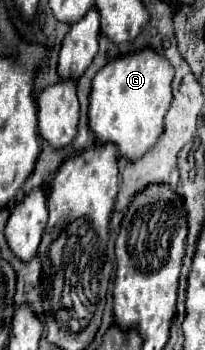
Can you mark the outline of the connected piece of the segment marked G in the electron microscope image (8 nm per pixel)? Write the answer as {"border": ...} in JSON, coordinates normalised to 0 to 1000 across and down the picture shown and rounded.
{"border":[[[707,137],[566,163],[527,177],[449,229],[439,269],[439,360],[478,406],[566,411],[576,434],[634,457],[702,446],[800,371],[800,331],[839,291],[849,200],[810,166]]]}

